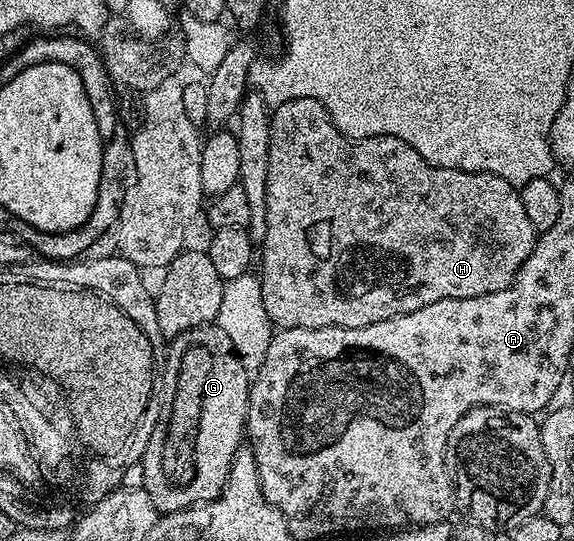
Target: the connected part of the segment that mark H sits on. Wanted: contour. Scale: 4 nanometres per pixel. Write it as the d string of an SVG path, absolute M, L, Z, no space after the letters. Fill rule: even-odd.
M301 98L300 100L288 100L280 103L279 106L273 107L270 115L270 148L268 150L268 192L266 193L266 235L260 244L260 262L262 258L262 270L260 277L262 279L262 295L264 296L264 308L268 312L271 323L275 327L291 330L292 328L328 328L329 326L343 326L344 328L360 328L368 324L376 324L380 320L395 318L408 312L416 312L428 304L436 304L436 300L448 300L449 298L471 298L472 296L484 296L492 292L500 292L508 288L514 282L515 276L520 272L524 260L534 250L536 241L536 231L532 220L524 213L524 204L522 195L508 180L504 180L495 174L485 174L484 172L464 172L463 170L453 170L452 168L440 168L428 164L412 144L404 144L404 140L396 140L396 136L372 136L371 138L352 139L343 136L331 122L328 112L314 98Z

